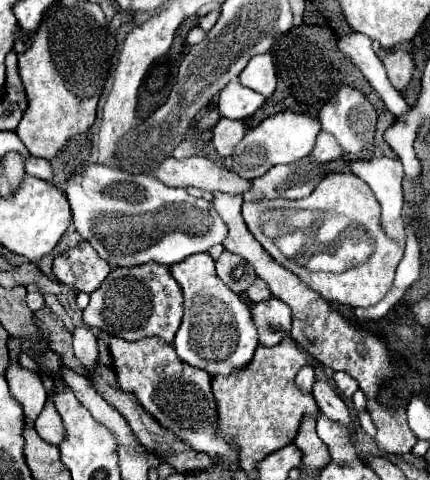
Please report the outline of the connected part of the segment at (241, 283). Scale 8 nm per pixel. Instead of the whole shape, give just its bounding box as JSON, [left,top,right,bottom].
[216,251,256,295]

